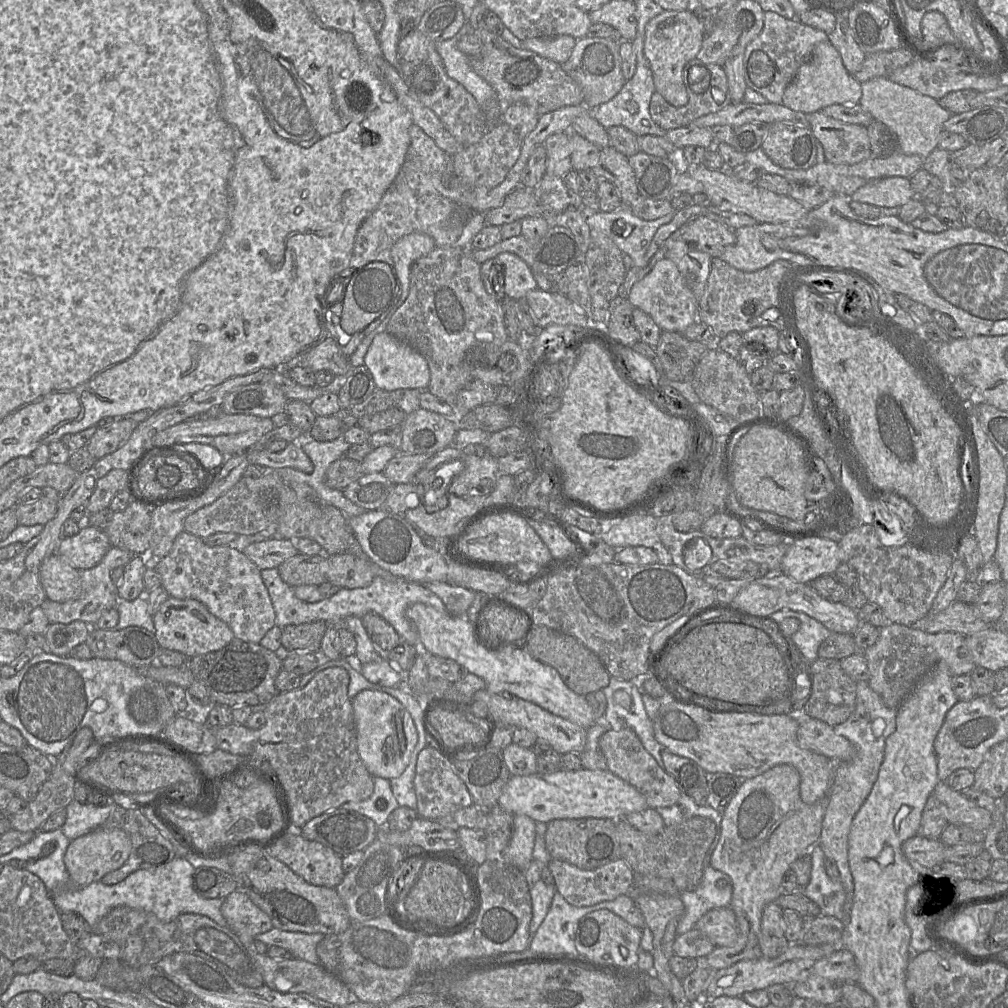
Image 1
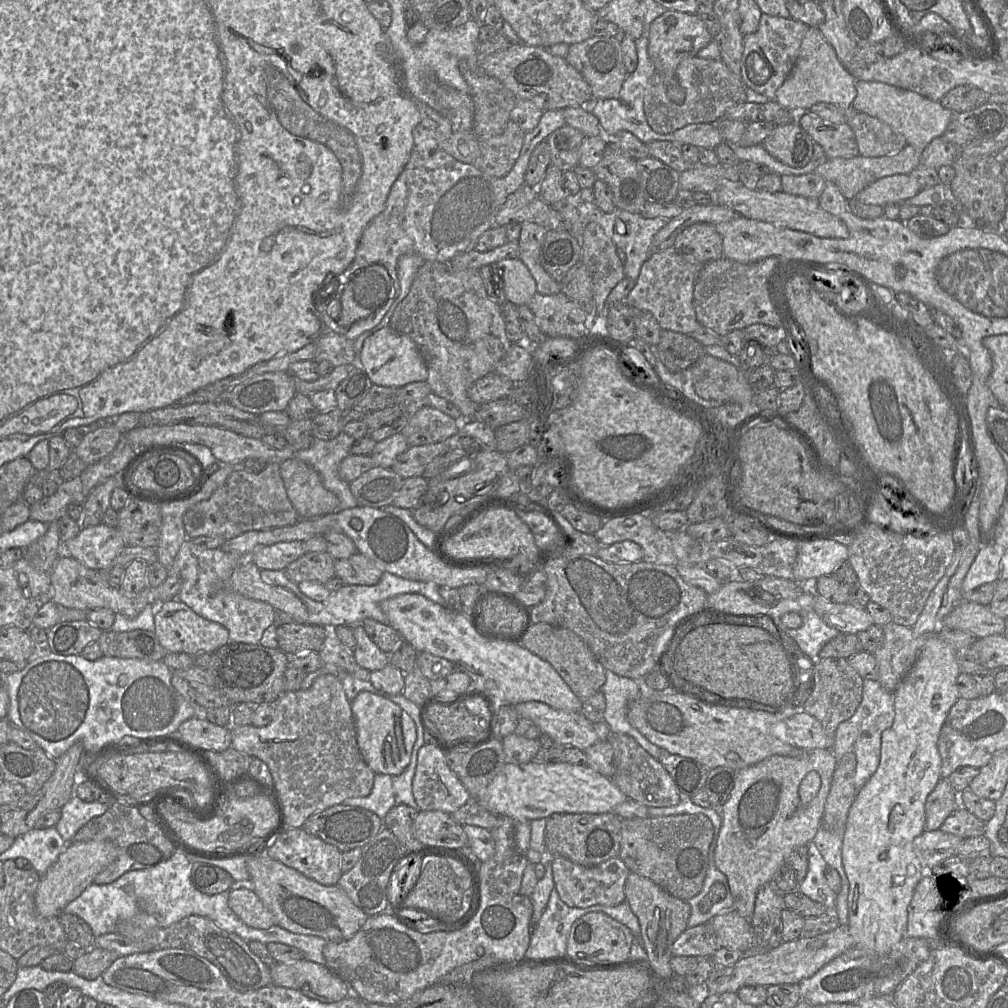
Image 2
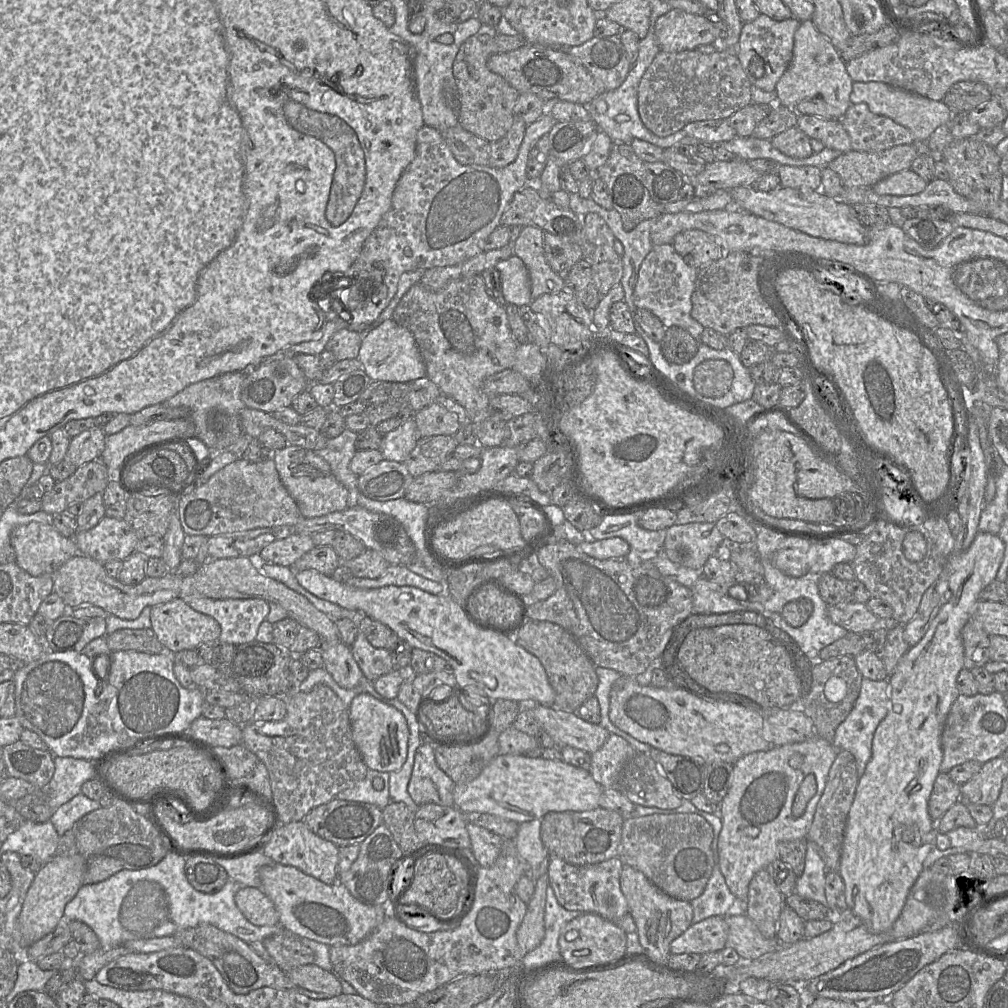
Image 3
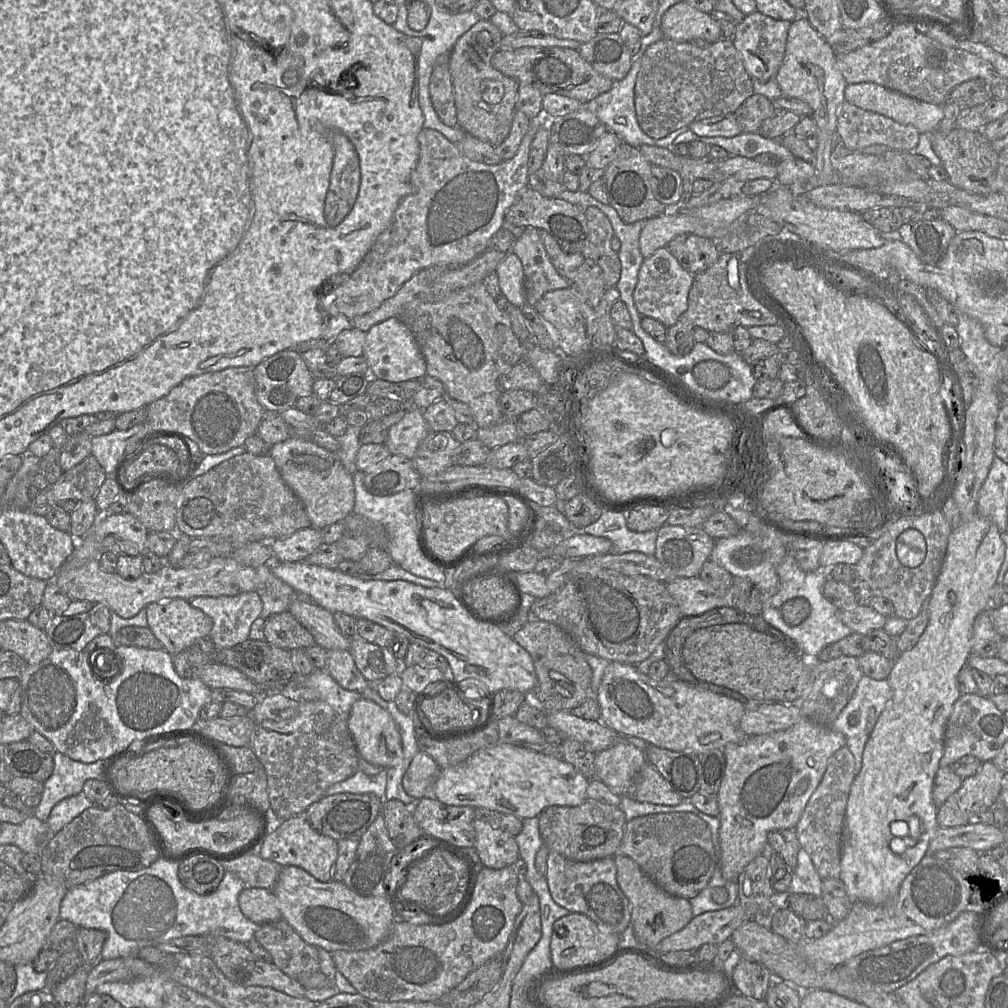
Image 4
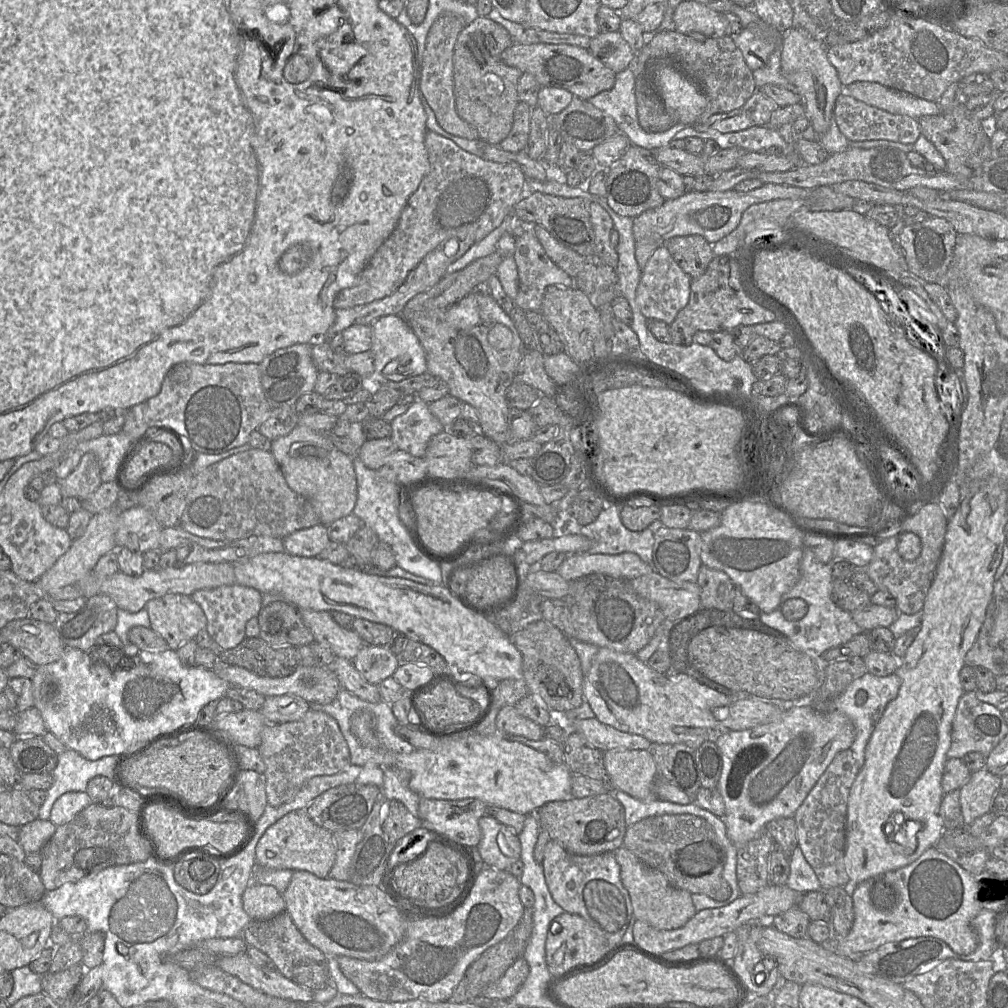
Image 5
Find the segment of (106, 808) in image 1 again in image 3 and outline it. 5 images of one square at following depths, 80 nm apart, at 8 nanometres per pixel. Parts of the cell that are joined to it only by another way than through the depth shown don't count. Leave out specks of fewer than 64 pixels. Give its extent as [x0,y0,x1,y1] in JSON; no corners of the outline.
[50,792,101,836]

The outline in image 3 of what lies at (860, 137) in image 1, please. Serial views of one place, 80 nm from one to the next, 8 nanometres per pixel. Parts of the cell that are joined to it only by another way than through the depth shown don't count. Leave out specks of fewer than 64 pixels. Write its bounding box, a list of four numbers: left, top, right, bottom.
[797,115,852,153]

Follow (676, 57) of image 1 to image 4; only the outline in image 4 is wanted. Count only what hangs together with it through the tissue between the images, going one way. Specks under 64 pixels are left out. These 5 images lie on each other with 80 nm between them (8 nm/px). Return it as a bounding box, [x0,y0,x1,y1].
[661,1,723,43]

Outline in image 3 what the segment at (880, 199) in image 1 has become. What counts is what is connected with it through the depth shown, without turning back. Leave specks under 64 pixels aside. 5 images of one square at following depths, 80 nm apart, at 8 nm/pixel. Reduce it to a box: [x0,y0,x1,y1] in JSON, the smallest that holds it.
[872,170,927,196]

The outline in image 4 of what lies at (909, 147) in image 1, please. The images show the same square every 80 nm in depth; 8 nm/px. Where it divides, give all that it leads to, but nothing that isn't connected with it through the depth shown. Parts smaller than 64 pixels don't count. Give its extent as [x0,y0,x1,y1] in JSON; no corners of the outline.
[844,82,944,135]

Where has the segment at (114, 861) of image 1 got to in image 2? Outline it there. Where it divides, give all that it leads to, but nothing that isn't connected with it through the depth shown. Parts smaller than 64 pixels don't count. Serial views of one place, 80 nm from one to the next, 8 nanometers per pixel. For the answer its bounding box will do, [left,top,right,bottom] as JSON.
[35,840,118,917]

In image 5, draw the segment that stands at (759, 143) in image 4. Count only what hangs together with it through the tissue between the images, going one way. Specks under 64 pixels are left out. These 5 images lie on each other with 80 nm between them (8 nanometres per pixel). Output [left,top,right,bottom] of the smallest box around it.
[673,126,795,158]

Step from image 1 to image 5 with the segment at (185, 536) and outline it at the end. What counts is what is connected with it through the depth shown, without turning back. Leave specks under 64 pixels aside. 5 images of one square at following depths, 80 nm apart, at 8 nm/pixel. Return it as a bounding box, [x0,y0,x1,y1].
[191,584,262,650]

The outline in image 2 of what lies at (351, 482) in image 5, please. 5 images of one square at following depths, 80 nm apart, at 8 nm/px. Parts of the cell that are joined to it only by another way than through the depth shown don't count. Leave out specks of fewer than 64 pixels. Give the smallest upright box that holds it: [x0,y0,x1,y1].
[280,459,341,519]

